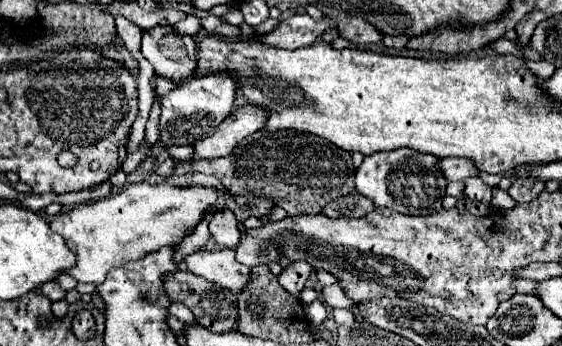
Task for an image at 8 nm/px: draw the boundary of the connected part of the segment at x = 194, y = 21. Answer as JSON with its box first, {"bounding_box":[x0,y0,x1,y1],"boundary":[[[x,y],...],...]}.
{"bounding_box":[171,16,203,36],"boundary":[[[187,16],[185,20],[171,24],[171,26],[175,26],[175,30],[179,30],[179,34],[189,34],[189,36],[197,36],[203,30],[201,18],[197,18],[197,16]]]}

